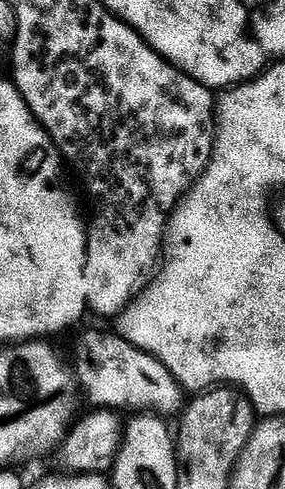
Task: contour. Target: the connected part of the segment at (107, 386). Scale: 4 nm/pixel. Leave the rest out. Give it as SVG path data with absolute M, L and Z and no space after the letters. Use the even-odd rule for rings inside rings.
M97 329L87 330L77 338L69 348L64 350L70 355L76 366L75 375L81 377L81 383L89 389L86 393L86 402L95 409L118 409L127 407L130 411L152 411L163 417L176 416L183 407L181 395L183 389L169 372L162 372L161 383L147 379L141 385L141 359L143 353L133 347L120 335L109 335ZM113 360L113 369L91 369L98 361Z

